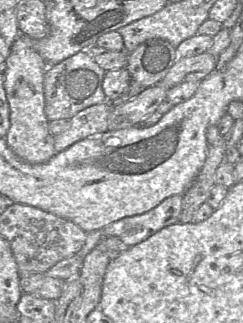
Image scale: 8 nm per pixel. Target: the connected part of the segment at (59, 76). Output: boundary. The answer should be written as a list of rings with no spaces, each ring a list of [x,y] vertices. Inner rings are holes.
[[[86,51],[66,58],[65,60],[49,65],[44,76],[45,115],[49,121],[57,119],[70,120],[74,115],[92,105],[107,101],[102,88],[104,71]]]

